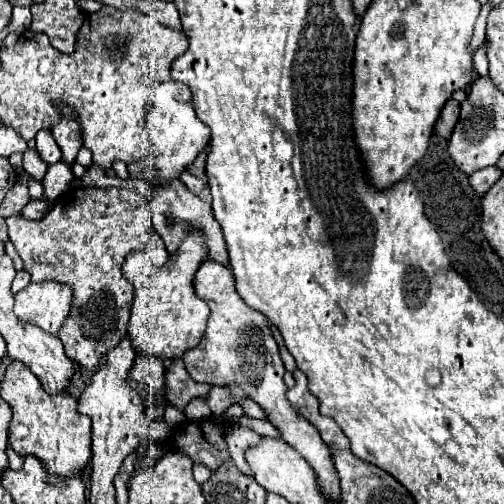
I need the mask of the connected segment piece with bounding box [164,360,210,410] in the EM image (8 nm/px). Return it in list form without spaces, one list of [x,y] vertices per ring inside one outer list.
[[[172,360],[166,364],[166,380],[164,382],[166,382],[166,386],[164,386],[166,402],[174,404],[180,410],[184,410],[192,398],[208,396],[208,390],[210,390],[208,384],[198,384],[198,382],[190,380],[182,360]]]

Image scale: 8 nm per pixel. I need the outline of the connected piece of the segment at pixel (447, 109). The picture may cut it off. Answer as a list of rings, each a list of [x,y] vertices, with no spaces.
[[[448,100],[446,104],[444,104],[444,108],[442,108],[442,114],[440,114],[440,118],[438,118],[438,122],[436,122],[436,128],[434,128],[434,132],[440,136],[440,138],[450,138],[450,134],[452,134],[452,128],[456,126],[456,122],[458,122],[458,114],[460,114],[460,104],[456,102],[456,100]]]

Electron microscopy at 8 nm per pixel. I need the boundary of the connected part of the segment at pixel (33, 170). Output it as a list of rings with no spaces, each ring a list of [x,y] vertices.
[[[26,150],[24,152],[24,170],[36,178],[36,180],[42,180],[44,178],[44,172],[48,170],[48,166],[40,160],[38,152],[36,150]]]

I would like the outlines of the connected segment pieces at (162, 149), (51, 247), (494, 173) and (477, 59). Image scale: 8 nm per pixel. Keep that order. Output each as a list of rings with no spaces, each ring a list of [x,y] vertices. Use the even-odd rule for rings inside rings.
[[[156,98],[154,108],[148,114],[148,122],[146,122],[146,132],[150,136],[152,142],[152,152],[150,152],[150,166],[158,172],[156,174],[156,186],[162,186],[170,180],[180,178],[180,174],[196,160],[196,156],[206,148],[206,144],[210,142],[210,130],[206,128],[206,124],[202,124],[198,120],[198,116],[194,114],[192,102],[178,102],[174,98]]]
[[[76,188],[64,192],[64,196],[52,202],[48,214],[40,220],[28,220],[24,216],[6,218],[10,240],[14,242],[20,258],[24,260],[24,270],[30,272],[32,282],[56,280],[72,288],[72,306],[68,320],[62,324],[58,338],[64,344],[66,356],[86,370],[96,370],[102,358],[120,344],[126,336],[130,306],[134,300],[134,286],[124,280],[122,264],[130,252],[144,250],[160,240],[150,220],[150,204],[136,192],[128,188]]]
[[[492,166],[492,168],[484,168],[480,172],[474,172],[468,180],[470,180],[470,186],[474,188],[474,192],[478,196],[484,196],[500,176],[502,176],[502,172],[496,166]]]
[[[482,42],[480,48],[474,52],[474,68],[482,76],[488,74],[488,58],[486,58],[486,44]]]

